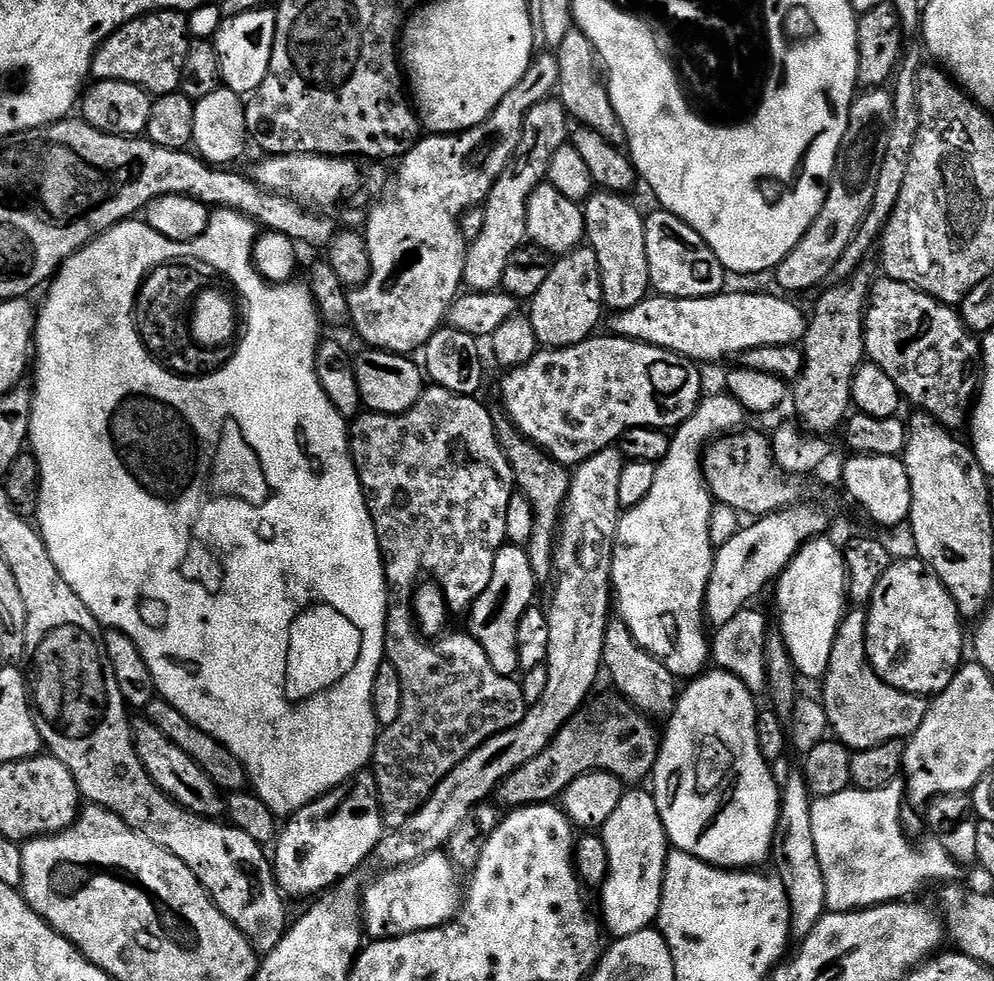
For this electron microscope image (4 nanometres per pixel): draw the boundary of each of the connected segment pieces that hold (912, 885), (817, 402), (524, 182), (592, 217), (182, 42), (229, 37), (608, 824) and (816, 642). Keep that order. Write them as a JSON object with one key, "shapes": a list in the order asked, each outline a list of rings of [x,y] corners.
{"shapes":[[[[897,778],[882,790],[850,787],[842,794],[812,801],[810,818],[814,821],[814,846],[826,878],[826,902],[830,912],[859,912],[877,904],[904,902],[931,880],[960,882],[965,865],[954,862],[942,846],[928,842],[924,852],[915,848],[904,833],[906,789]]],[[[867,267],[859,268],[846,282],[835,284],[826,292],[821,291],[812,312],[808,316],[808,329],[802,341],[804,349],[804,365],[802,374],[790,388],[790,404],[796,407],[795,419],[801,428],[809,434],[831,437],[831,432],[836,427],[843,425],[853,411],[852,387],[854,374],[860,365],[865,363],[864,350],[864,315],[868,309],[868,295],[874,283],[874,276],[868,273]]],[[[559,98],[538,102],[538,106],[526,114],[522,142],[518,142],[518,150],[484,199],[484,221],[481,224],[479,221],[466,248],[463,287],[468,292],[495,292],[501,287],[502,274],[506,274],[506,262],[510,262],[510,254],[514,254],[514,250],[518,250],[528,240],[526,210],[530,194],[534,194],[539,184],[547,181],[550,158],[554,158],[554,153],[569,140],[570,117]]],[[[593,191],[583,205],[586,244],[598,254],[602,274],[603,307],[613,313],[638,306],[650,294],[648,263],[646,262],[645,217],[628,201],[627,195],[618,192]]],[[[149,12],[123,24],[101,43],[92,57],[91,75],[96,80],[130,82],[144,88],[153,97],[165,96],[180,86],[182,62],[190,43],[188,16],[182,12]]],[[[271,7],[259,8],[258,10],[250,10],[246,14],[238,14],[229,20],[221,19],[220,29],[216,31],[214,43],[218,50],[218,66],[220,67],[220,79],[223,87],[236,91],[241,97],[247,97],[249,94],[255,92],[258,86],[262,86],[262,78],[266,78],[266,70],[270,70],[270,54],[274,50],[274,34],[276,33],[276,13]]],[[[636,786],[625,791],[614,814],[606,818],[602,829],[608,855],[608,877],[599,885],[598,892],[600,904],[604,907],[603,923],[616,938],[638,934],[653,927],[660,919],[664,871],[670,845],[658,814],[656,799],[651,791],[644,789],[643,792],[642,789]]],[[[817,538],[814,540],[808,541],[803,548],[800,549],[798,555],[788,563],[788,567],[780,573],[780,579],[775,581],[774,589],[776,588],[776,604],[780,607],[780,625],[778,625],[778,631],[781,636],[784,637],[786,646],[788,647],[788,653],[792,656],[792,661],[796,664],[797,673],[801,677],[809,676],[810,679],[819,681],[826,674],[826,670],[830,666],[830,650],[834,646],[834,638],[838,634],[838,626],[844,620],[846,615],[846,607],[844,608],[844,600],[846,604],[846,597],[850,592],[850,577],[848,575],[848,570],[846,567],[846,556],[843,551],[839,552],[836,549],[836,544],[829,538]]]]}

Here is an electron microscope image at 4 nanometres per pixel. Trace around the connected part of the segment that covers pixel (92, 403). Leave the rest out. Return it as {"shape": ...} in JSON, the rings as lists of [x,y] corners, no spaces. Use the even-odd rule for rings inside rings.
{"shape":[[[217,208],[208,217],[206,230],[196,240],[188,244],[176,244],[170,238],[158,234],[158,230],[152,228],[151,223],[140,221],[140,218],[123,220],[116,224],[108,232],[104,232],[96,240],[91,240],[86,247],[73,254],[64,264],[61,264],[59,272],[52,277],[47,285],[46,293],[48,297],[44,300],[44,305],[38,308],[36,325],[34,327],[34,372],[36,368],[36,384],[32,393],[32,417],[30,418],[30,430],[28,431],[28,444],[30,445],[31,455],[35,456],[40,467],[40,501],[36,507],[35,523],[38,531],[44,540],[46,550],[50,550],[50,558],[54,558],[54,566],[58,566],[58,574],[66,578],[70,590],[86,602],[86,610],[94,614],[94,618],[105,629],[115,630],[126,634],[134,646],[142,654],[146,666],[150,666],[150,674],[154,674],[156,691],[163,699],[169,700],[190,722],[194,722],[202,730],[206,730],[219,744],[225,744],[233,754],[244,763],[245,773],[250,777],[251,787],[255,795],[259,796],[266,806],[278,818],[287,818],[299,808],[305,808],[310,802],[314,802],[320,796],[326,795],[330,790],[334,790],[339,784],[344,784],[351,776],[357,772],[363,772],[369,767],[372,759],[372,752],[376,748],[376,738],[378,735],[378,725],[374,706],[372,705],[372,695],[374,694],[374,678],[378,674],[378,666],[385,663],[384,654],[384,631],[386,630],[386,614],[388,613],[388,583],[384,577],[384,559],[380,553],[380,543],[376,527],[372,521],[372,515],[368,509],[368,503],[364,497],[364,488],[360,485],[360,479],[356,473],[356,467],[352,461],[352,451],[348,448],[348,434],[350,431],[349,421],[344,419],[338,410],[334,410],[334,402],[326,398],[326,390],[318,382],[316,373],[316,351],[322,339],[322,321],[320,312],[315,304],[315,298],[307,283],[296,284],[297,282],[274,284],[268,283],[253,264],[252,250],[258,237],[257,225],[253,224],[248,217],[241,212],[235,212],[229,208]],[[205,260],[216,272],[221,272],[234,287],[240,291],[240,296],[244,299],[244,304],[248,307],[248,329],[244,332],[244,341],[236,348],[233,356],[227,357],[226,363],[221,366],[211,376],[203,378],[185,378],[175,376],[160,363],[155,360],[146,350],[142,342],[140,332],[136,329],[136,296],[140,292],[140,283],[144,277],[158,266],[173,262],[197,262]]]}

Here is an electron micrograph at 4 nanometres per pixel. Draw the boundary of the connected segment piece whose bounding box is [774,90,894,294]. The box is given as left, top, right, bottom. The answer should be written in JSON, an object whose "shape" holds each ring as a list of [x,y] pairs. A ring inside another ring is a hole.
{"shape":[[[864,90],[852,101],[850,118],[842,146],[836,155],[836,165],[832,181],[826,194],[826,202],[814,218],[810,230],[786,254],[784,261],[774,270],[776,284],[781,293],[808,292],[811,288],[819,289],[823,280],[831,277],[834,266],[846,246],[855,238],[860,223],[874,202],[874,190],[878,190],[878,174],[882,171],[882,162],[886,159],[886,146],[890,143],[890,126],[894,122],[894,102],[888,90]]]}

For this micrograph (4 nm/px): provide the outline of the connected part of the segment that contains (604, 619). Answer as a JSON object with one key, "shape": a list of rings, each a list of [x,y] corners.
{"shape":[[[613,446],[598,450],[586,462],[575,465],[571,473],[572,481],[560,522],[560,530],[556,537],[556,550],[552,554],[552,570],[556,585],[552,588],[552,601],[546,604],[548,625],[550,626],[550,646],[548,647],[548,681],[542,698],[529,707],[527,714],[510,730],[490,738],[474,754],[470,754],[448,777],[441,780],[440,785],[432,791],[432,796],[425,804],[421,804],[417,812],[400,828],[393,828],[380,839],[374,853],[375,863],[384,865],[385,869],[400,868],[403,864],[418,862],[418,858],[426,858],[426,854],[447,849],[450,834],[458,830],[459,824],[466,819],[466,814],[479,804],[485,803],[500,787],[503,780],[515,768],[526,766],[530,758],[538,758],[552,739],[574,719],[585,707],[584,699],[592,692],[596,679],[602,676],[602,646],[606,642],[606,626],[610,619],[610,605],[614,600],[612,590],[612,548],[616,544],[616,531],[620,525],[622,509],[618,502],[618,482],[622,478],[622,470],[626,461],[619,447]]]}

